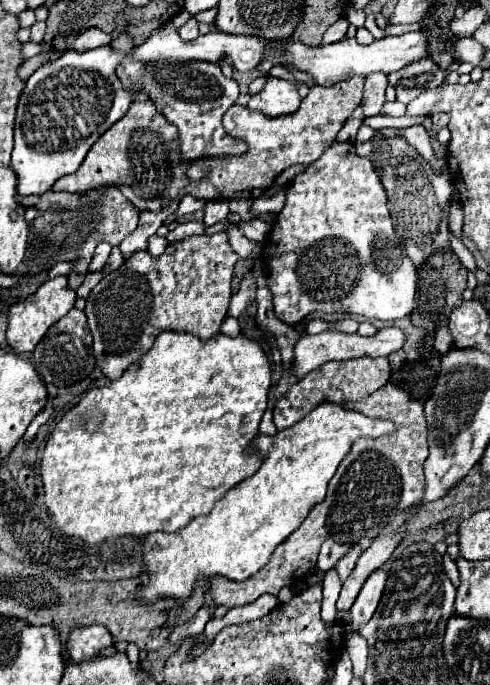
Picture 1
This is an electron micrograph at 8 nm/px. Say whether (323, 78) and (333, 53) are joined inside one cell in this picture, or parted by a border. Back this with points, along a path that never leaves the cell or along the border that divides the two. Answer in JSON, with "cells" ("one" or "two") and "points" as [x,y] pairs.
{"cells":"one","points":[[329,65]]}

